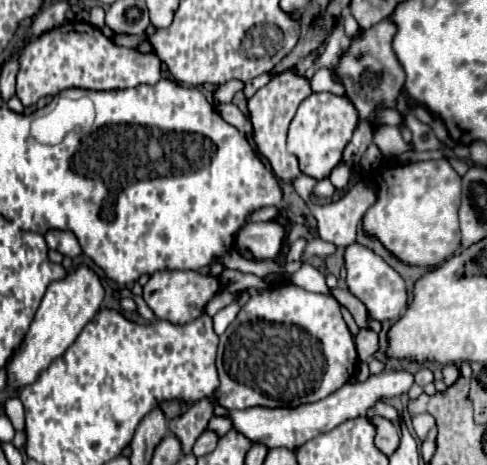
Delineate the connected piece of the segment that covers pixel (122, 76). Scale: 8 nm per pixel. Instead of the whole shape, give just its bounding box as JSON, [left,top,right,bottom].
[16,22,160,106]

